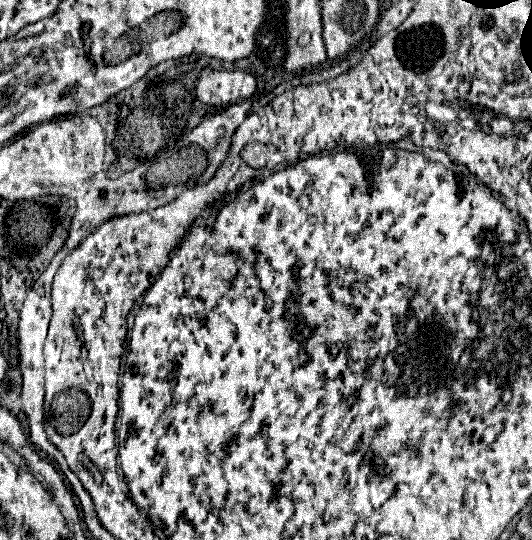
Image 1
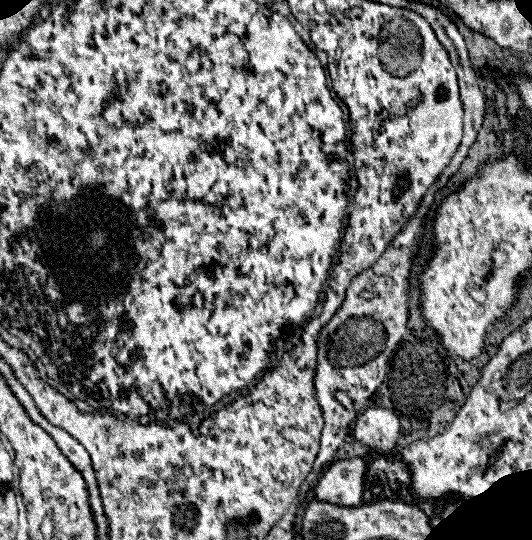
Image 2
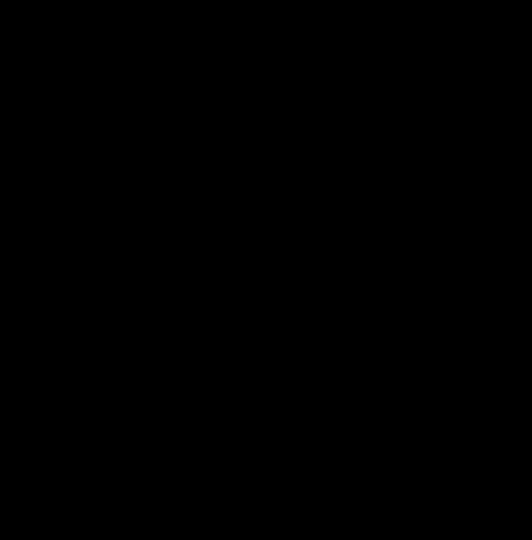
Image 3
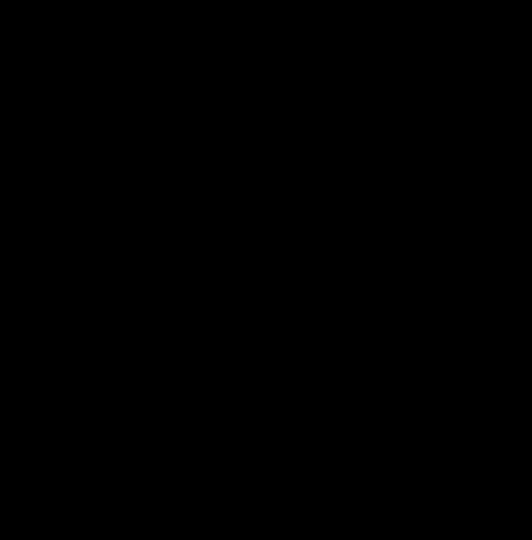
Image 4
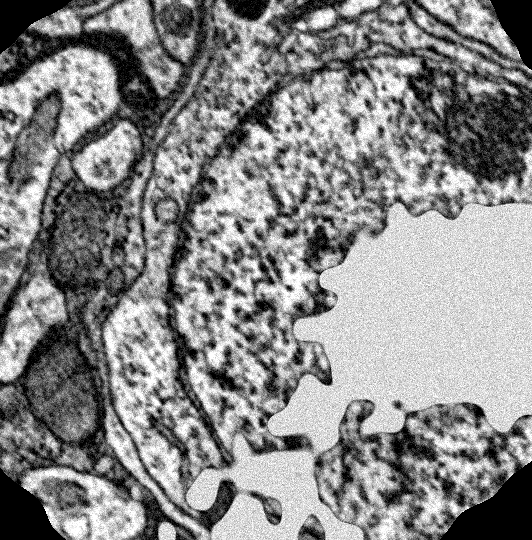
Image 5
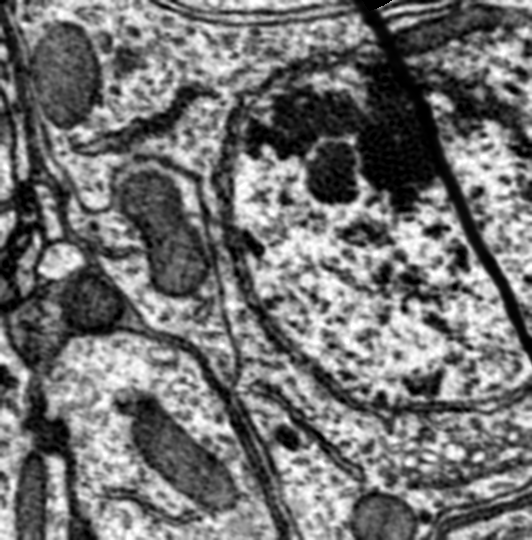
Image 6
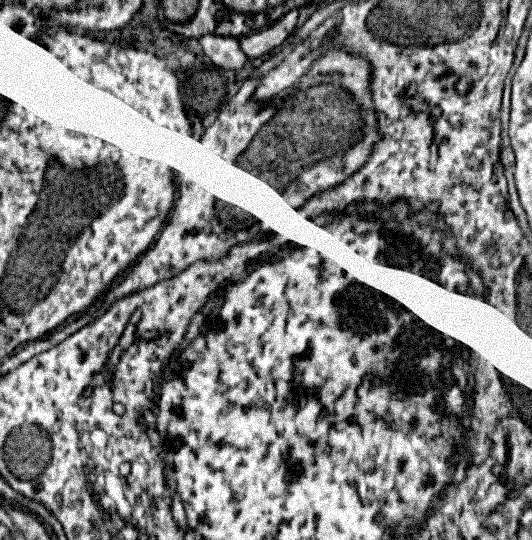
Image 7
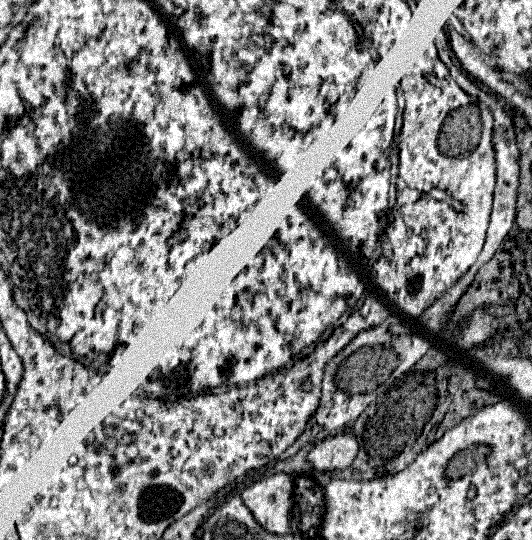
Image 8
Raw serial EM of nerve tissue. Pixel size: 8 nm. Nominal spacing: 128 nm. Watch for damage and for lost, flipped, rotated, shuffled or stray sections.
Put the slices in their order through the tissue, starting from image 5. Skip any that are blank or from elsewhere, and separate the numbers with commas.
5, 1, 8, 2, 6, 7

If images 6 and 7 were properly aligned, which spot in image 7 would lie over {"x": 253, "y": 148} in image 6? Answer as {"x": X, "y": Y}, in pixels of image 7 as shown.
{"x": 382, "y": 206}

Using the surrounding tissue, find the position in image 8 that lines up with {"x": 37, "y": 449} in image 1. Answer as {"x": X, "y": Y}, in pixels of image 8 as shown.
{"x": 485, "y": 95}

